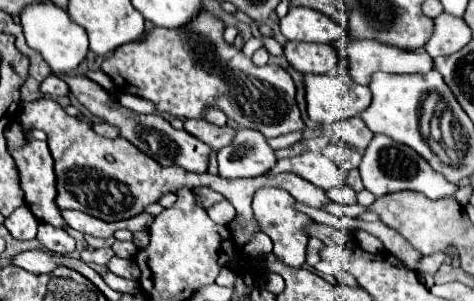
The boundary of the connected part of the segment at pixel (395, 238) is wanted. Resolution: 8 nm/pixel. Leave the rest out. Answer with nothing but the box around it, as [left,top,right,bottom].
[360,221,422,271]

